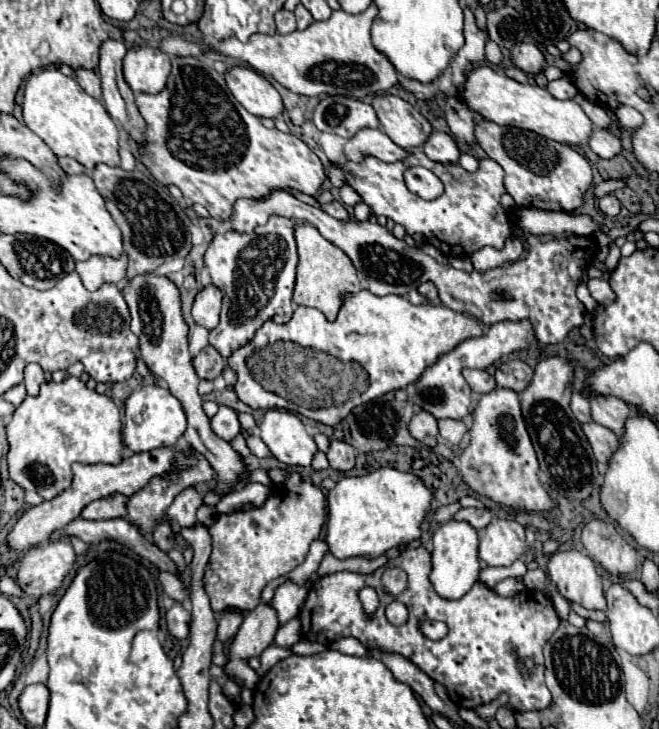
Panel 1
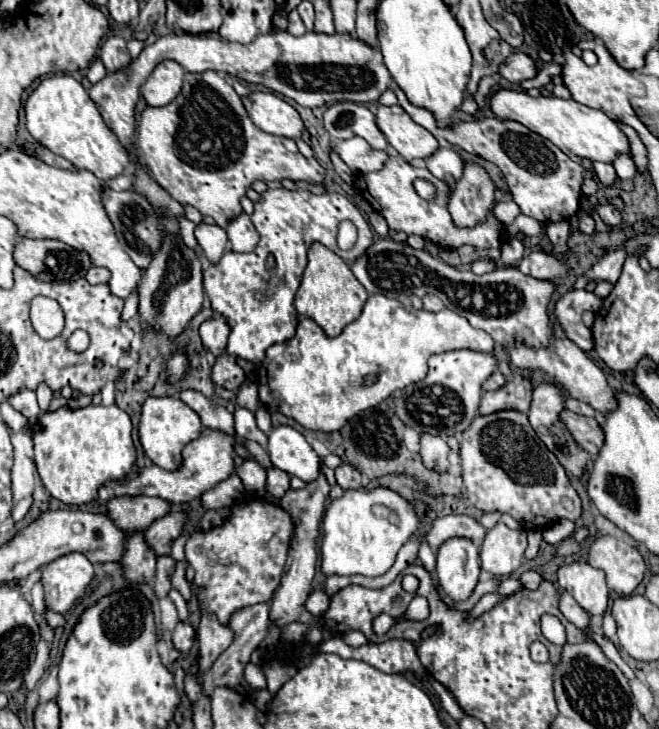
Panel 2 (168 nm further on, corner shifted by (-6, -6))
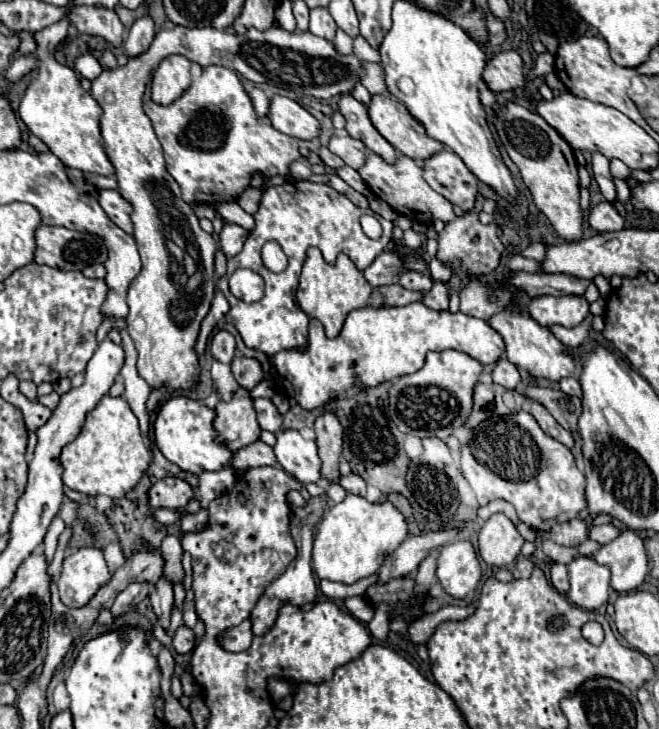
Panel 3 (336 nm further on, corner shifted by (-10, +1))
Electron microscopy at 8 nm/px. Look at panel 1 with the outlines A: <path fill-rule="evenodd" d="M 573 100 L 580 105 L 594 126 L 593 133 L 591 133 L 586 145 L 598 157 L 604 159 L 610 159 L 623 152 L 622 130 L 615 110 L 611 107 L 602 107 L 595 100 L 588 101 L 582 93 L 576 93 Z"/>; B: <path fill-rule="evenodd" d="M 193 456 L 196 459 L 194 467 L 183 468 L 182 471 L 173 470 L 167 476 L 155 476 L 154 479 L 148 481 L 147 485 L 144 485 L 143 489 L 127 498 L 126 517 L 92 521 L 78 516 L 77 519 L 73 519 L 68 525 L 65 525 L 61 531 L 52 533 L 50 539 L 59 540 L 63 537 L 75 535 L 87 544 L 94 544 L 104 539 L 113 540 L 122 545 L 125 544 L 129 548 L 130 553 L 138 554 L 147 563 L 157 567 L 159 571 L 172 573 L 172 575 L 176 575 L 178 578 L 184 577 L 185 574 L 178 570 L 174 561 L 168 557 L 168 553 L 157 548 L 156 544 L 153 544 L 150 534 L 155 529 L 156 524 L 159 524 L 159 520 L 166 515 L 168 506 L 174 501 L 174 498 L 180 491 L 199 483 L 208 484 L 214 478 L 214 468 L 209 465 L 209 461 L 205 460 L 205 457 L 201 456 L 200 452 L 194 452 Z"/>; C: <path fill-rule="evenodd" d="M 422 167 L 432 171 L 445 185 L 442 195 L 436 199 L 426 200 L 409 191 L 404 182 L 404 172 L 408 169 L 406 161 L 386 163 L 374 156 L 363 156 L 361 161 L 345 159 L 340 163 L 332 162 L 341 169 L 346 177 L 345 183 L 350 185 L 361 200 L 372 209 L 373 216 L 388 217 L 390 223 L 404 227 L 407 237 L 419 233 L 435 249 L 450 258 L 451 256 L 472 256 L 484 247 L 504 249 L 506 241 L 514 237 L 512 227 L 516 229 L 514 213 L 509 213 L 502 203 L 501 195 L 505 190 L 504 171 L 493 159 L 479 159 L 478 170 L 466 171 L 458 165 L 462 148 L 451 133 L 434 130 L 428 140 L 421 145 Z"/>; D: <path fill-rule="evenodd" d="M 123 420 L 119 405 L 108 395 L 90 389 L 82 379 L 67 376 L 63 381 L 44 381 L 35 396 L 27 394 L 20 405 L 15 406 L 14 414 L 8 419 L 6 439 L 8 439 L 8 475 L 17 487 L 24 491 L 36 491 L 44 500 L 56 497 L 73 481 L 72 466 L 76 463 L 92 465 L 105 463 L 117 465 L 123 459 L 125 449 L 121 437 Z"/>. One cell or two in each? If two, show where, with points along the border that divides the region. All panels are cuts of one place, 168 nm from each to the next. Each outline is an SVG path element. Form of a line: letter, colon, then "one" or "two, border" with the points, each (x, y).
A: two, border (604, 107), (605, 113), (610, 120), (609, 124), (604, 128), (594, 127)
B: two, border (127, 517), (143, 534), (149, 535)
C: two, border (423, 153), (432, 160), (456, 164)
D: one

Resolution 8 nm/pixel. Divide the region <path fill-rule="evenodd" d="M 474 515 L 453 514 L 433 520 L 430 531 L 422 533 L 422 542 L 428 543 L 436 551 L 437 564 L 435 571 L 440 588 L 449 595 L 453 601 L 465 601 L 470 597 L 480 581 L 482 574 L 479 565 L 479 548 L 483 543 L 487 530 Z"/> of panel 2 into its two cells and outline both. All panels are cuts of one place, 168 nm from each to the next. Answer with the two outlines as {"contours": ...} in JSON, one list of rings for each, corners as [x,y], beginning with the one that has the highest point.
{"contours":[[[[453,514],[433,520],[430,531],[422,533],[422,542],[428,543],[431,549],[437,551],[447,539],[460,537],[473,541],[476,546],[481,546],[487,530],[474,515]]],[[[453,537],[437,549],[435,571],[440,588],[453,601],[465,601],[470,597],[482,574],[479,565],[479,546],[468,539]]]]}

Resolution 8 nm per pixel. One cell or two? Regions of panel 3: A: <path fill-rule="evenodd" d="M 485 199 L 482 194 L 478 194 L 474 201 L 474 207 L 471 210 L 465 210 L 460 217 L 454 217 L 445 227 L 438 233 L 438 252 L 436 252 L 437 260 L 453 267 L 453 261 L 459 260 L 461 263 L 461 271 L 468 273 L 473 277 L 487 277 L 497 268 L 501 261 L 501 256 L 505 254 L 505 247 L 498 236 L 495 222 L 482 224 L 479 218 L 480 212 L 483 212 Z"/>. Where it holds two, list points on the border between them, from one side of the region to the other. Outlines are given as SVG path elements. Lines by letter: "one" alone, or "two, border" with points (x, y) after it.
A: one

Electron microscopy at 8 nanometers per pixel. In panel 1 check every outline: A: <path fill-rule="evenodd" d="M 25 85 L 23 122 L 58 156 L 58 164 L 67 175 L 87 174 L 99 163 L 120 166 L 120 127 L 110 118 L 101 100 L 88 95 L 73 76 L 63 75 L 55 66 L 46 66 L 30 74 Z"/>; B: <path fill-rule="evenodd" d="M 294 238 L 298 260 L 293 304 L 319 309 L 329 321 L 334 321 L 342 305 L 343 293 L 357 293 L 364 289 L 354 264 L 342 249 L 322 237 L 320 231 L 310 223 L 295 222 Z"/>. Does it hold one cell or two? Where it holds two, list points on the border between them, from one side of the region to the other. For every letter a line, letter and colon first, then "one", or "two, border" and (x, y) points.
A: two, border (58, 157), (70, 156), (75, 158), (88, 170)
B: one

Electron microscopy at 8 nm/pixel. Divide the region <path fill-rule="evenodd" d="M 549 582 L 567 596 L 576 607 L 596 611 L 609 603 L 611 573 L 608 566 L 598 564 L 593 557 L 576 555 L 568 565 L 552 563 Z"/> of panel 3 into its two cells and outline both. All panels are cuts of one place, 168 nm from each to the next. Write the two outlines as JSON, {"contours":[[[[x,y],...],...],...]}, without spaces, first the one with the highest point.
{"contours":[[[[576,555],[567,569],[570,591],[565,596],[576,607],[596,611],[611,601],[611,597],[608,598],[608,592],[612,592],[608,566],[598,564],[593,557]]],[[[557,563],[550,565],[549,582],[552,583],[552,586],[554,586],[558,592],[566,595],[566,593],[570,591],[567,565]]]]}

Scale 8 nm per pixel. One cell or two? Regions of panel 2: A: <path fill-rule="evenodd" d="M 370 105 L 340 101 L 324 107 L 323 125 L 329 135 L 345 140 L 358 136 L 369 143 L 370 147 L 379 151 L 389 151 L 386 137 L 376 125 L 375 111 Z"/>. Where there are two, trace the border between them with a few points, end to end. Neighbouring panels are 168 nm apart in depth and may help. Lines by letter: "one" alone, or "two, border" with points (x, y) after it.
A: one

